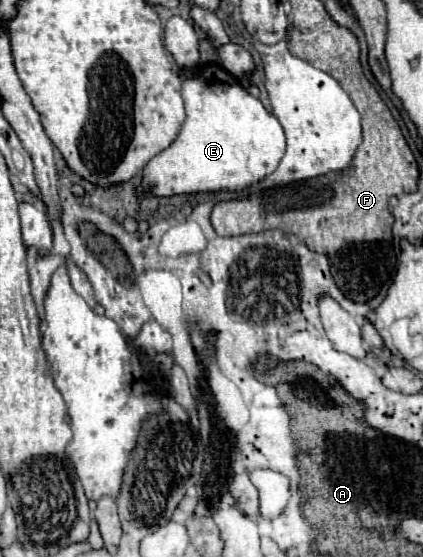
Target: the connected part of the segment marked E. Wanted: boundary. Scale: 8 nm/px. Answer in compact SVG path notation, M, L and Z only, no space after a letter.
M219 63L201 65L197 75L183 79L181 95L187 119L171 147L145 165L143 191L153 191L155 197L243 191L277 169L285 153L285 133L279 119Z

